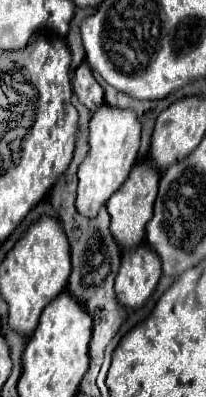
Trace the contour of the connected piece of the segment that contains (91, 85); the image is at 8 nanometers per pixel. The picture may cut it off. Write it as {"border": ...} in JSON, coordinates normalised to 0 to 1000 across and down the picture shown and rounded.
{"border":[[[417,156],[388,161],[388,171],[359,181],[350,196],[350,217],[359,217],[359,237],[379,242],[379,252],[427,267],[437,277],[456,277],[456,267],[495,267],[505,262],[505,237],[485,212],[466,207],[437,166]]]}

